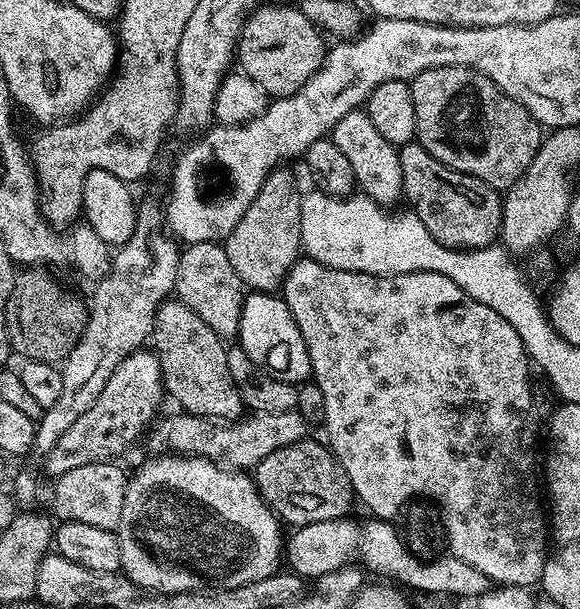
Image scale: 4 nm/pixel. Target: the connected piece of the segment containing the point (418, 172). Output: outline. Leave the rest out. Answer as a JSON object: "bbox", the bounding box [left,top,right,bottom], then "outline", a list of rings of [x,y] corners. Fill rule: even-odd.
{"bbox":[398,141,503,250],"outline":[[[412,141],[398,151],[402,192],[410,201],[413,213],[420,216],[424,228],[446,246],[456,250],[482,250],[499,241],[502,220],[503,195],[484,184],[476,176],[448,168],[427,150]]]}

